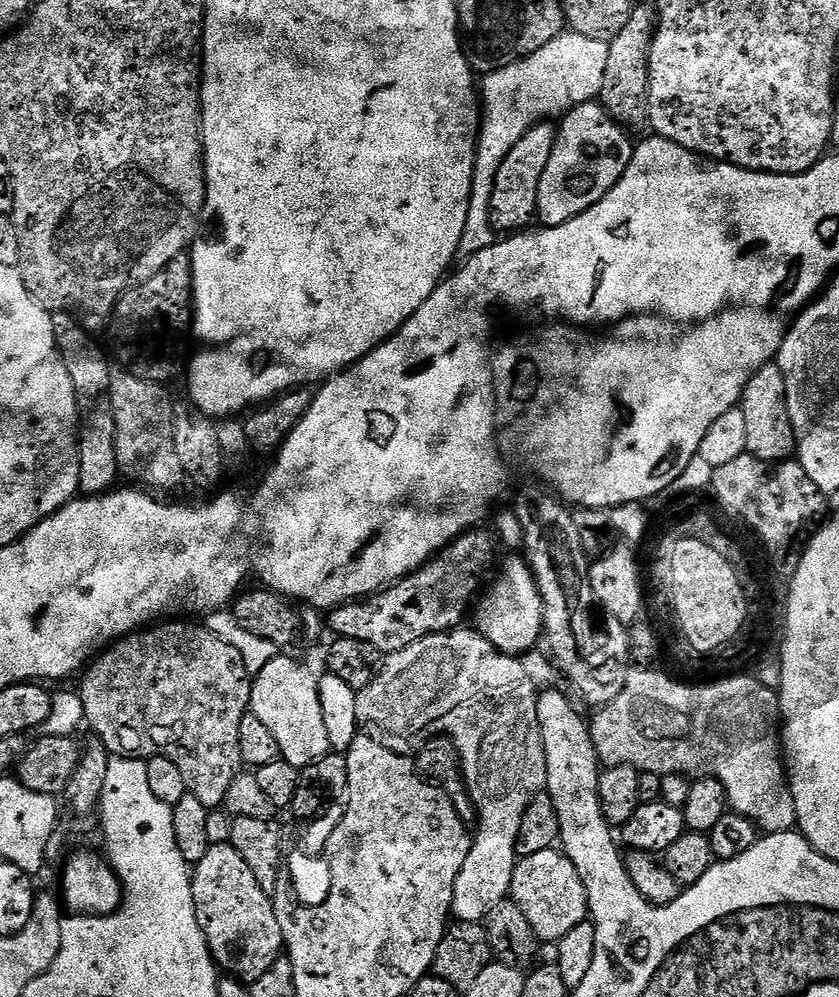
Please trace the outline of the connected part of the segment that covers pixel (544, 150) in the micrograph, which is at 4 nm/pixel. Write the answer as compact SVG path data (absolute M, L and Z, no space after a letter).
M552 122L535 124L533 128L526 130L526 134L522 134L522 138L518 138L514 150L510 150L506 158L502 158L498 178L494 178L494 194L490 194L490 214L497 233L512 234L517 230L527 229L537 219L538 182L542 182L542 170L546 162L550 162L557 131L557 125Z

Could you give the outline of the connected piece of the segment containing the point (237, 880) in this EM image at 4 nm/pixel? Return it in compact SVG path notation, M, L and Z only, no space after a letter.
M230 842L212 844L202 862L192 868L192 893L198 926L212 952L212 959L239 981L262 978L285 951L282 926L278 926L273 897L258 886L258 878L254 878L242 854L238 854Z

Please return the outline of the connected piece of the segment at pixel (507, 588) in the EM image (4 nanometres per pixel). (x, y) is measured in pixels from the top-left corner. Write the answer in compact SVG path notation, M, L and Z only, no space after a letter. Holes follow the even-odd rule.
M523 555L508 557L493 582L485 598L481 597L476 609L477 631L500 652L508 655L521 655L530 649L543 633L543 604L540 588L536 584L536 577ZM477 611L477 612L476 612Z

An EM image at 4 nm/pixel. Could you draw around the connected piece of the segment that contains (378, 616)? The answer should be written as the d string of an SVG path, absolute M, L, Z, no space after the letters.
M484 530L464 532L452 543L440 549L417 572L382 592L351 604L342 604L327 613L326 624L340 638L370 642L381 654L391 654L418 642L435 632L451 632L465 623L464 615L473 607L480 588L480 579L492 564L492 536Z

